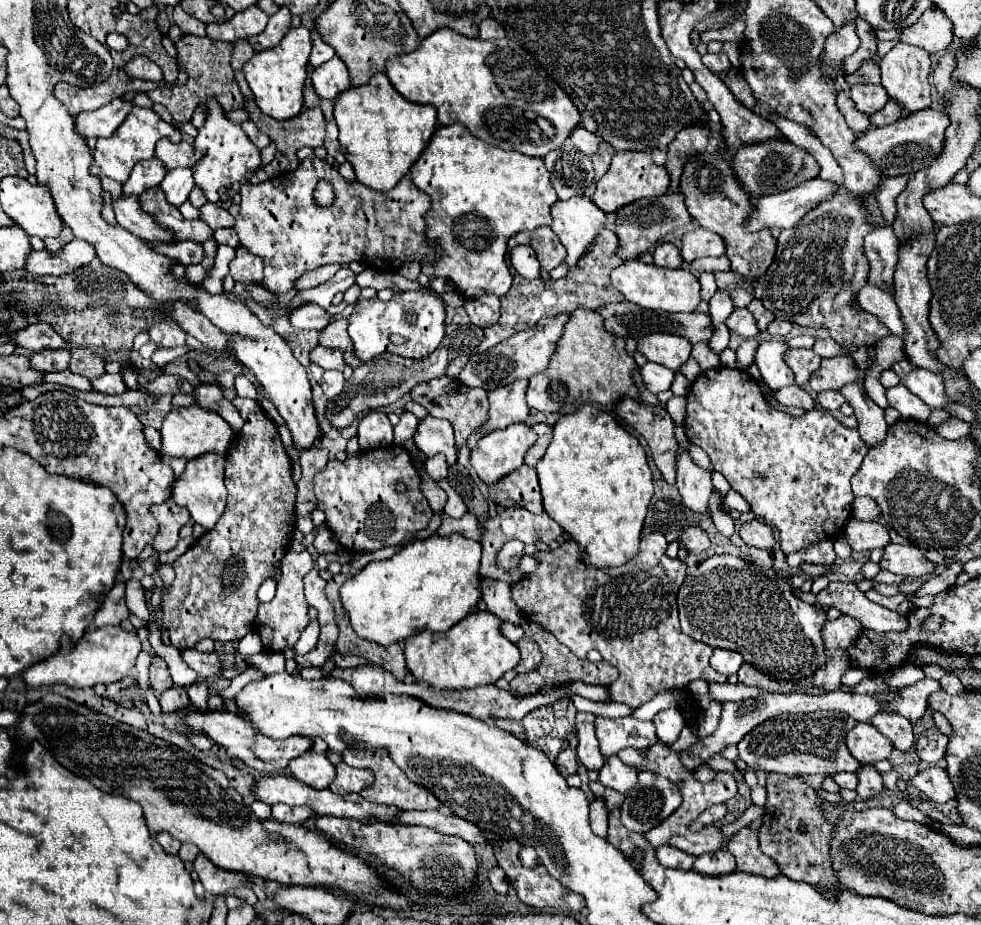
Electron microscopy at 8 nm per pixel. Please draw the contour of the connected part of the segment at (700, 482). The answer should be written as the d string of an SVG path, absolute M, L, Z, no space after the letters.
M678 445L678 457L676 457L676 487L686 507L698 513L708 511L708 497L712 491L710 473L698 467L690 457L690 451L684 449L682 445Z

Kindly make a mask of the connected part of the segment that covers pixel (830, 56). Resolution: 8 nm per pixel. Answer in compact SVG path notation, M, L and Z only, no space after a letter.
M850 19L846 21L846 25L842 25L842 29L834 29L834 33L830 35L830 39L824 45L824 53L826 59L830 61L830 65L838 67L850 53L854 53L860 45L860 39L856 35L856 23Z

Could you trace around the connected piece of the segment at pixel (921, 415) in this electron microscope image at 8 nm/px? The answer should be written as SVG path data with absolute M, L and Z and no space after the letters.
M902 383L896 385L896 387L886 389L886 397L888 397L890 407L898 409L900 415L910 419L910 421L926 423L926 419L928 419L928 415L932 411L922 399L918 399L914 393L910 393Z

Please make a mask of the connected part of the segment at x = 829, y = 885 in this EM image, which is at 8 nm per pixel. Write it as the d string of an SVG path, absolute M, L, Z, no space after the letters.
M780 773L766 775L766 817L760 827L760 849L778 861L780 871L796 881L806 881L820 889L828 899L836 899L844 891L844 885L838 883L832 869L830 841L834 837L836 825L826 821L822 803L824 799L812 789L802 777L786 777Z

